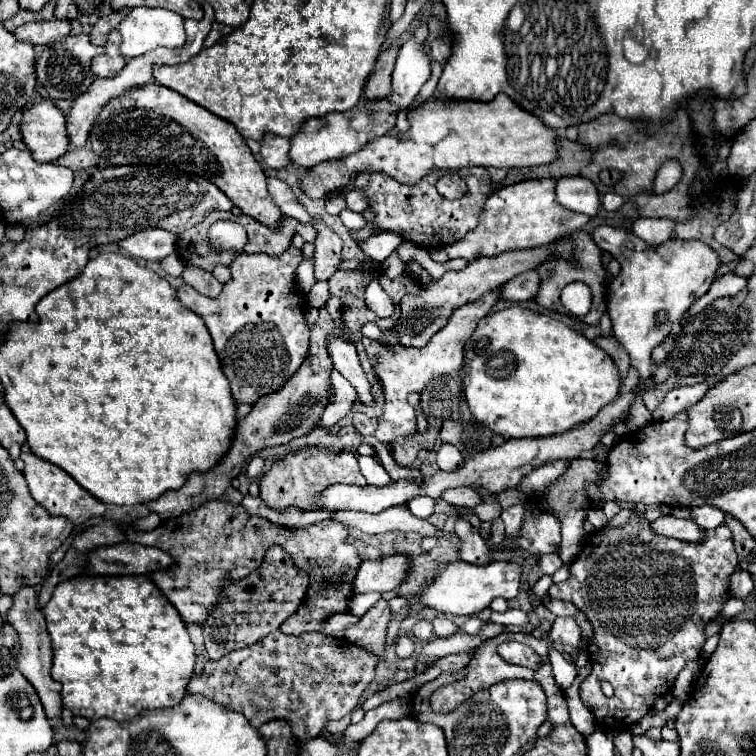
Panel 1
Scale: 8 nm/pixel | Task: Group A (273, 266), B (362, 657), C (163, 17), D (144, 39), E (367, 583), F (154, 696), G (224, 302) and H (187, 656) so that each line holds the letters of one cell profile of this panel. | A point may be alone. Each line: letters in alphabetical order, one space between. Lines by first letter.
A G
B
C D
E
F H

